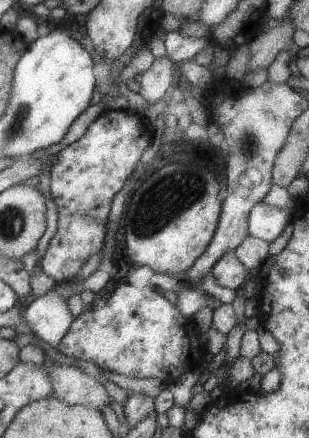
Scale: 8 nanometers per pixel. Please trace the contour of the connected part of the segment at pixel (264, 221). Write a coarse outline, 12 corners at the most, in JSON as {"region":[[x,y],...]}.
{"region":[[258,201],[247,217],[248,233],[274,241],[291,221],[289,210]]}

